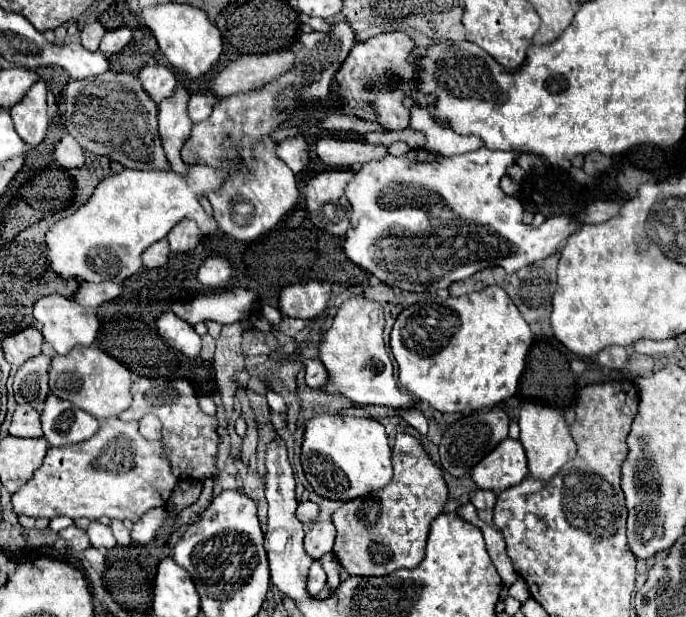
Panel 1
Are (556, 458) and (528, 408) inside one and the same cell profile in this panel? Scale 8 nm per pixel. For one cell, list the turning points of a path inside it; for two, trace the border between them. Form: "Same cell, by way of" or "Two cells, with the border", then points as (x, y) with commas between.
Same cell, by way of (536, 434)

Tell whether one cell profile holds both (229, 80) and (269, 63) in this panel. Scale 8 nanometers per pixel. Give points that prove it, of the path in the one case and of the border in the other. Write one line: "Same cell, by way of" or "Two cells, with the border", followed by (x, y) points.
Same cell, by way of (250, 67)

